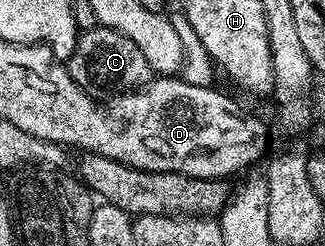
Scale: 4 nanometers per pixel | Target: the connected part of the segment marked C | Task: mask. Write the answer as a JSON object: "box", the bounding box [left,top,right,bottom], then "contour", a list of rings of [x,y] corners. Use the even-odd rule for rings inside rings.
{"box":[67,24,155,99],"contour":[[[100,24],[78,33],[75,48],[67,59],[67,69],[75,84],[79,84],[82,90],[86,90],[95,99],[105,96],[101,95],[105,93],[116,96],[131,90],[140,90],[148,86],[155,77],[151,64],[147,64],[147,59],[143,52],[139,52],[135,40],[127,40],[127,36]]]}

